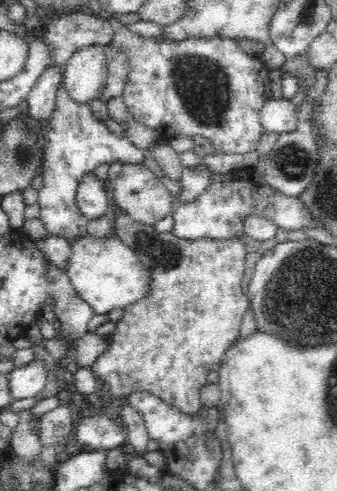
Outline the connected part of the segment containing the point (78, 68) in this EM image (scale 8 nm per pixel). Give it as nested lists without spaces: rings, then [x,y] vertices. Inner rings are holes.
[[[86,48],[67,60],[63,87],[74,104],[88,105],[102,98],[108,76],[102,48]]]

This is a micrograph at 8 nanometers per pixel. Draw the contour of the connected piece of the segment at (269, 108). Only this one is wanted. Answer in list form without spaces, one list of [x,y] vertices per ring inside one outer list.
[[[267,99],[262,105],[260,119],[268,131],[281,132],[296,130],[298,123],[296,109],[291,101]]]

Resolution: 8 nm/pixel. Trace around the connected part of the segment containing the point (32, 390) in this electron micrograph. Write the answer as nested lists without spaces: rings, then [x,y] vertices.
[[[38,360],[29,366],[16,367],[8,374],[8,393],[12,399],[36,397],[46,384],[46,369]]]

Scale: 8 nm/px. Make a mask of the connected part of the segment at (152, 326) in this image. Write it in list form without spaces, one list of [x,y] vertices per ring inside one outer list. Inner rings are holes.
[[[108,179],[106,183],[110,197],[110,205],[106,211],[113,224],[113,234],[132,248],[144,266],[152,269],[154,292],[150,298],[115,316],[116,330],[110,337],[111,350],[100,356],[91,366],[91,370],[105,382],[106,387],[96,400],[107,406],[114,394],[148,392],[185,416],[197,416],[203,410],[200,388],[207,383],[212,366],[220,362],[228,350],[237,344],[241,324],[249,310],[242,288],[248,252],[247,240],[244,236],[224,240],[186,240],[172,231],[158,232],[153,226],[134,220],[126,209],[116,203],[112,196],[114,179]]]

